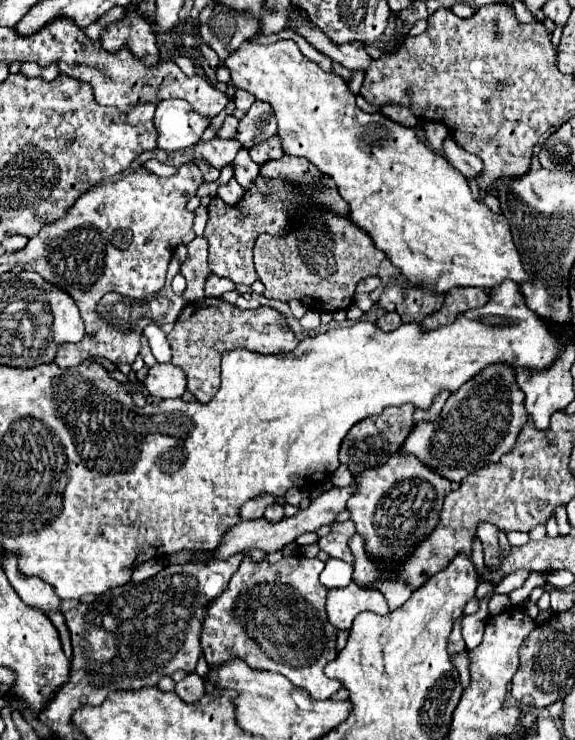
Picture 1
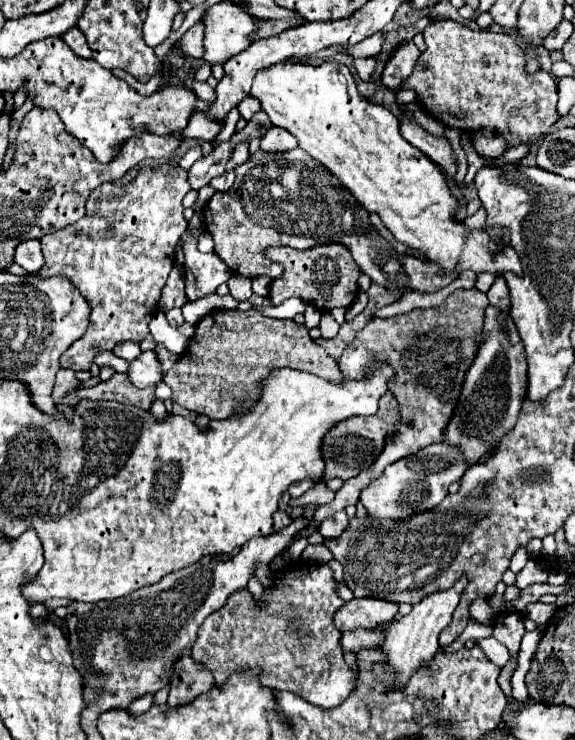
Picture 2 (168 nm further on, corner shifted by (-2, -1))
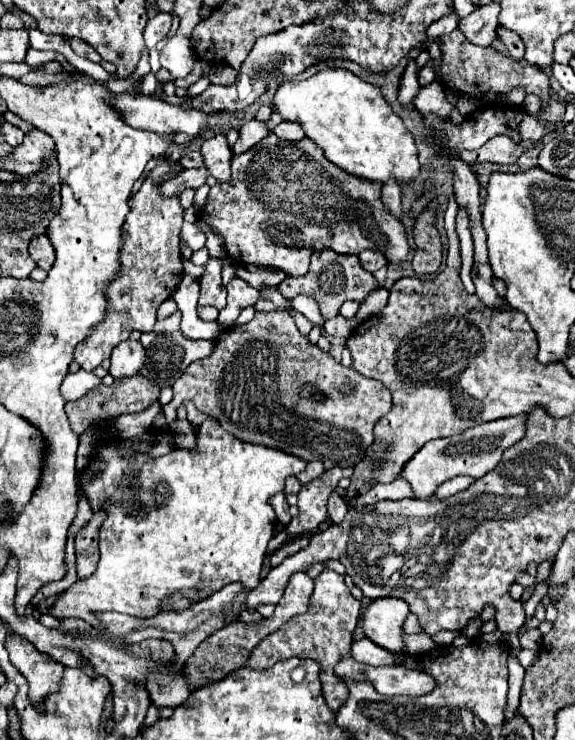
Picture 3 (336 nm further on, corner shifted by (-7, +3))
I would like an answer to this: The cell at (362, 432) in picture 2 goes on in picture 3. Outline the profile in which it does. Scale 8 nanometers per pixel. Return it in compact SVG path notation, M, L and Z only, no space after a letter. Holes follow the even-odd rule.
M280 310L256 312L248 324L224 330L214 340L212 354L208 358L192 362L172 388L172 402L162 408L168 422L176 418L176 408L180 406L180 402L192 400L200 412L216 418L230 434L236 434L246 442L266 444L280 450L284 448L286 452L298 454L308 462L320 460L326 470L334 466L354 468L374 442L374 424L392 408L392 394L382 382L366 378L356 370L336 362L328 352L312 344L308 336L300 334L292 316ZM304 382L324 390L324 394L328 394L328 402L318 404L298 398L296 386L302 386Z

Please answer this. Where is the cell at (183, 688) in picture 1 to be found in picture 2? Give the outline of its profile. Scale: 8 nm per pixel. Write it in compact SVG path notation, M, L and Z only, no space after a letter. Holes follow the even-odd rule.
M183 654L181 660L175 664L175 672L171 676L171 690L167 698L167 706L185 706L193 702L199 694L205 694L215 686L213 674L207 672L201 664L197 664L189 654Z

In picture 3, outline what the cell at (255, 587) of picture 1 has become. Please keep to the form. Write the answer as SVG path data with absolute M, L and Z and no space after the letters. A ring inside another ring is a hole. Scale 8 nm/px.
M324 568L316 578L314 578L314 592L308 602L308 610L304 614L298 614L290 618L282 628L276 632L268 634L254 650L250 650L246 668L252 670L268 670L280 660L288 660L292 656L300 658L312 658L322 664L320 672L320 682L322 682L322 694L332 712L338 712L338 708L348 700L348 686L344 680L340 680L334 672L336 664L350 656L350 646L352 646L352 632L356 628L360 614L360 602L350 594L350 590L344 584L344 578L336 574L334 570Z

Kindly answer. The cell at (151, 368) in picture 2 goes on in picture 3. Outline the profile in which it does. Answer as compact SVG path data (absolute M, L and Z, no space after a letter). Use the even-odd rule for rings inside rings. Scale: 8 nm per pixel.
M124 340L112 350L110 374L114 378L130 378L140 374L146 362L146 350L138 340Z

